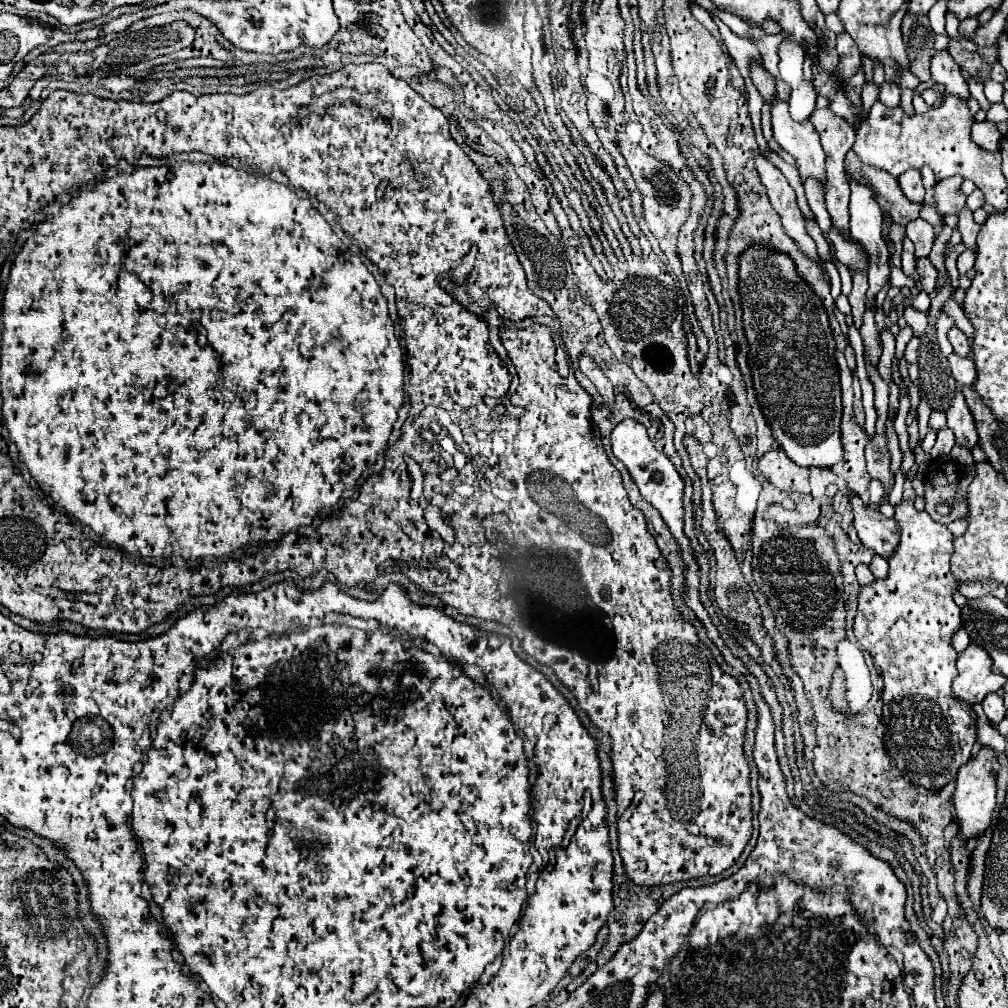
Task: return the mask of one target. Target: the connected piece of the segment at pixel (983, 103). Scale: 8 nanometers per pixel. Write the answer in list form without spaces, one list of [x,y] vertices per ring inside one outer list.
[[[970,78],[970,82],[968,82],[968,88],[970,88],[970,94],[972,94],[972,96],[974,96],[976,100],[978,100],[978,104],[980,104],[980,108],[984,108],[984,110],[988,110],[988,106],[990,106],[990,102],[986,100],[986,96],[984,96],[984,92],[982,92],[982,84]]]

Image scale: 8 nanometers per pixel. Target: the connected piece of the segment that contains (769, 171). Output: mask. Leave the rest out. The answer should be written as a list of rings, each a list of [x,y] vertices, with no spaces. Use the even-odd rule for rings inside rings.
[[[754,152],[754,162],[756,162],[756,170],[760,174],[762,184],[768,190],[768,198],[774,206],[774,210],[780,214],[784,230],[790,238],[794,238],[794,242],[810,256],[816,258],[818,262],[818,254],[816,254],[816,244],[814,240],[806,234],[804,228],[804,218],[802,212],[796,204],[796,194],[792,190],[792,186],[788,184],[788,180],[784,178],[784,174],[772,164],[768,162],[762,154]]]

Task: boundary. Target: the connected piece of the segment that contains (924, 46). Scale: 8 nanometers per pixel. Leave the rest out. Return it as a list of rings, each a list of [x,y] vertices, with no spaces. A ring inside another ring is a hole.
[[[906,14],[902,22],[902,36],[910,60],[908,70],[916,74],[920,82],[930,80],[930,60],[936,34],[928,22],[928,16]]]

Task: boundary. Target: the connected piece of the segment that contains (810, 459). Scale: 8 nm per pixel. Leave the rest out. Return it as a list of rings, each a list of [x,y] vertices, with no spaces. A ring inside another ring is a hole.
[[[752,244],[740,254],[738,284],[738,294],[742,298],[742,324],[750,346],[748,366],[752,372],[760,410],[772,428],[772,436],[786,452],[786,456],[798,466],[832,468],[842,460],[844,454],[840,442],[842,390],[836,362],[836,342],[822,300],[798,274],[794,260],[788,254],[764,244]]]

